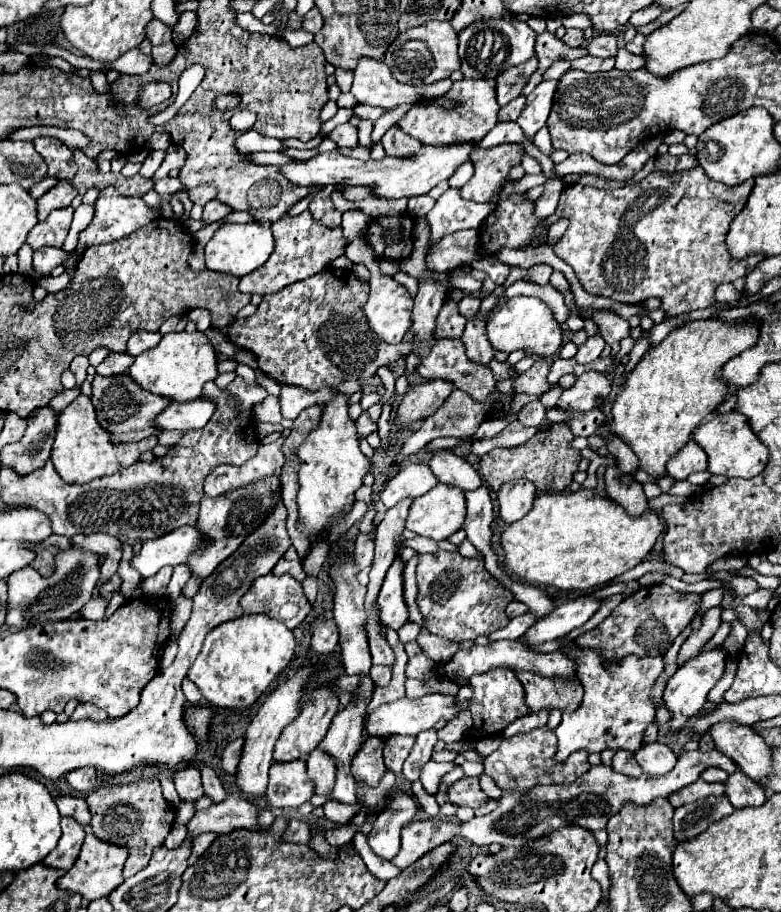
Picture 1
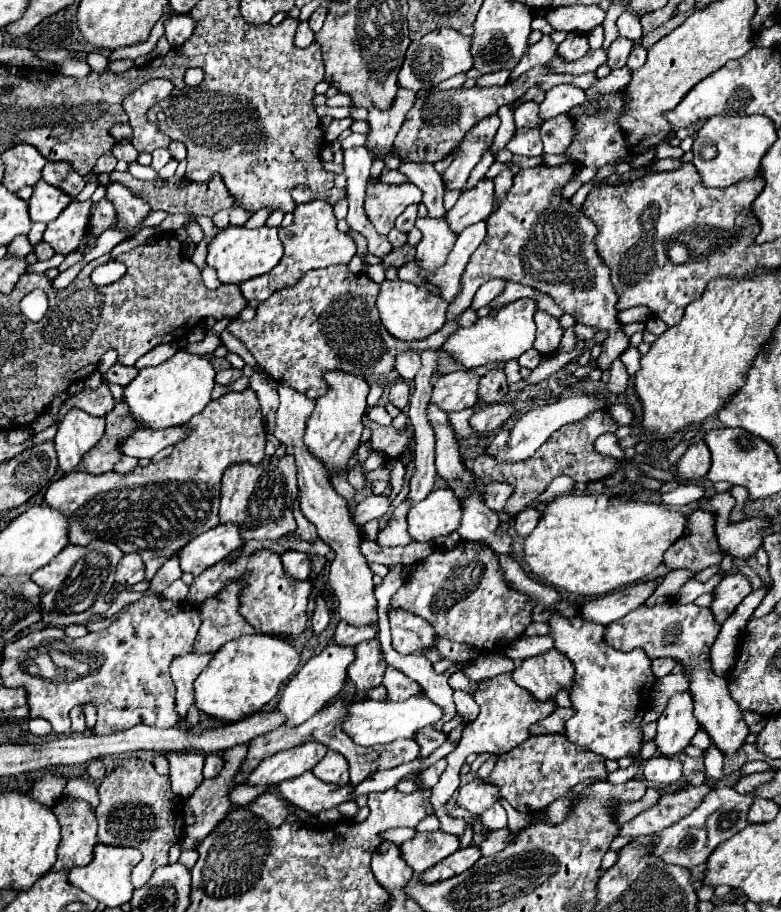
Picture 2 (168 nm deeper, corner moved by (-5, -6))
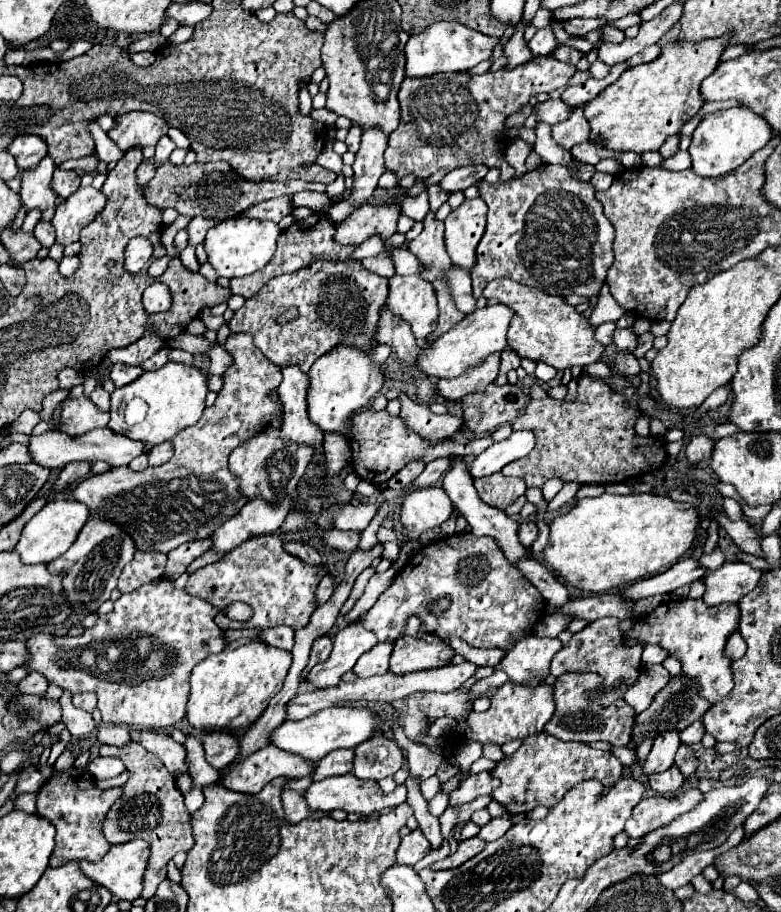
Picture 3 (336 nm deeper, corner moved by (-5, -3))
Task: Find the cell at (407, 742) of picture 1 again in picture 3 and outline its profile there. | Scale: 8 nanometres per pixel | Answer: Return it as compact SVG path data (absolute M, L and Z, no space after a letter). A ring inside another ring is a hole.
M372 737L356 747L354 775L358 779L380 781L392 777L402 767L402 751L394 739Z

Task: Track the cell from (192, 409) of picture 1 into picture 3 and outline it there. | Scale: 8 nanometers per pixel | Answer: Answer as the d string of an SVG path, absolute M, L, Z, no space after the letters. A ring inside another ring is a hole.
M48 429L42 435L30 435L28 453L38 465L48 467L48 469L64 467L72 461L96 461L96 459L106 461L112 467L120 467L120 465L128 465L134 457L142 455L142 443L134 443L132 439L126 439L124 435L114 435L114 431L110 429L94 429L78 437L66 435L58 429Z

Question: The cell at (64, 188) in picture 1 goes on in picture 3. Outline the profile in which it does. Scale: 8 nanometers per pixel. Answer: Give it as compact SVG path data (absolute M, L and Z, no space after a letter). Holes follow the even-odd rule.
M46 155L36 169L28 169L22 171L22 191L20 191L20 199L22 205L26 209L34 209L38 207L40 211L44 211L46 207L56 207L56 195L50 189L50 179L54 173L56 165L54 161Z

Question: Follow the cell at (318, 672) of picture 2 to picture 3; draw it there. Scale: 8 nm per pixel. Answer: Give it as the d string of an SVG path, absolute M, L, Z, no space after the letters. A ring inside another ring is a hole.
M360 619L350 623L348 627L338 631L338 635L334 637L334 649L328 661L316 665L310 671L308 683L312 683L314 687L328 687L338 683L340 677L356 665L360 655L370 651L376 643L378 643L376 635L368 631L360 623Z

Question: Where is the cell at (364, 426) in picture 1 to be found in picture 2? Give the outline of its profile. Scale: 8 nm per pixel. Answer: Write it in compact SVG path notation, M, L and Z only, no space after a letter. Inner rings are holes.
M370 422L372 430L372 448L386 454L388 458L398 458L404 448L412 444L412 432L406 428L404 432L396 432L392 426L380 426Z

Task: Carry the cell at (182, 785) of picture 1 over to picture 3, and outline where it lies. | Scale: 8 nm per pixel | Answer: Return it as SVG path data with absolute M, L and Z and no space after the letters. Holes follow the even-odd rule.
M132 729L130 737L132 737L134 743L140 743L144 749L148 749L154 755L158 755L162 759L162 763L166 765L166 769L170 769L172 775L188 773L186 749L184 749L184 745L176 743L170 735L156 733L156 731Z

